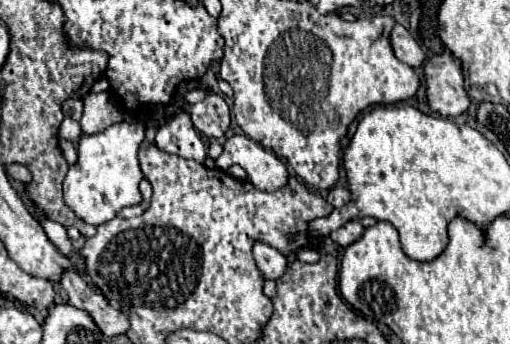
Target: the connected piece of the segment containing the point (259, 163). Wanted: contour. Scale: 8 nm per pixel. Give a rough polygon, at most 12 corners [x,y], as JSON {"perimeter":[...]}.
{"perimeter":[[245,134],[225,140],[217,168],[239,164],[261,190],[287,184],[285,164]]}

